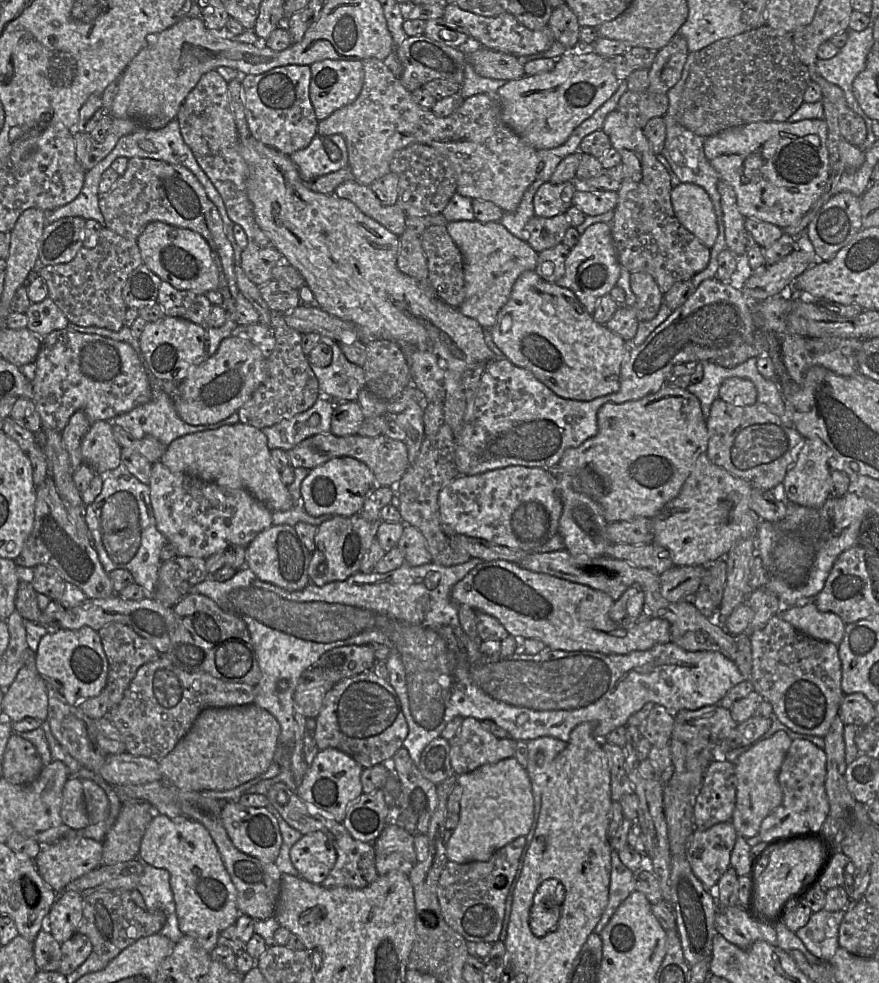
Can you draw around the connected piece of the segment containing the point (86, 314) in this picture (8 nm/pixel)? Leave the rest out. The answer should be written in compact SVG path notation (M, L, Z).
M103 227L94 248L82 247L70 262L41 267L38 275L47 285L47 297L61 310L69 323L117 332L124 326L128 309L123 299L124 285L129 275L142 264L137 241L128 240Z

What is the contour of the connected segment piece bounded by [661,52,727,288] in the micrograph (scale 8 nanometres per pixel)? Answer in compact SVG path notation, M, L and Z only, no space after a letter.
M689 52L685 62L681 78L679 81L668 91L667 96L669 99L668 111L664 115L664 122L666 125L666 141L662 151L662 155L671 165L674 173L681 183L692 183L702 187L709 195L717 218L718 237L715 244L710 248L710 261L708 266L701 272L697 273L691 280L695 288L697 288L704 280L715 278L718 268L718 255L721 251L727 248L725 238L725 227L723 222L723 212L721 207L721 196L718 191L717 185L720 180L719 174L712 167L707 160L704 153L704 141L706 137L698 136L690 130L683 127L677 120L677 113L679 109L680 100L685 88L686 80L691 71L691 67L696 59L696 54Z

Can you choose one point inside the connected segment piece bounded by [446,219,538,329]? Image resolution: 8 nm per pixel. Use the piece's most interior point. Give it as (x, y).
(493, 258)

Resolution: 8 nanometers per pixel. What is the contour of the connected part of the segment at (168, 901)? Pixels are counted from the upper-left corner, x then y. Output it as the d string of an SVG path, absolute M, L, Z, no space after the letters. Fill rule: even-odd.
M145 862L142 864L144 870L136 889L143 896L147 910L162 910L166 914L165 925L159 933L176 943L184 934L178 927L170 873L164 868L155 868Z

